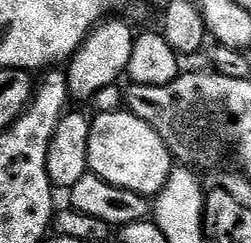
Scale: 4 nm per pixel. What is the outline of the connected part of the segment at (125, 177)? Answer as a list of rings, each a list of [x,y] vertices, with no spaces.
[[[131,110],[104,111],[92,119],[88,142],[88,169],[110,187],[121,187],[145,197],[155,197],[174,169],[172,151],[156,128]]]

